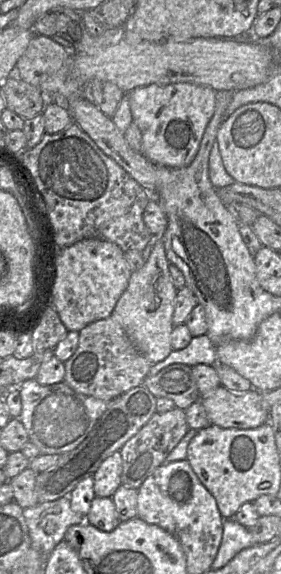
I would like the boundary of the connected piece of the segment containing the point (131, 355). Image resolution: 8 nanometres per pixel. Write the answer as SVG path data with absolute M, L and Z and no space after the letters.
M111 316L88 324L79 331L75 353L65 361L64 382L78 393L111 401L143 384L151 366L132 344L122 326Z

